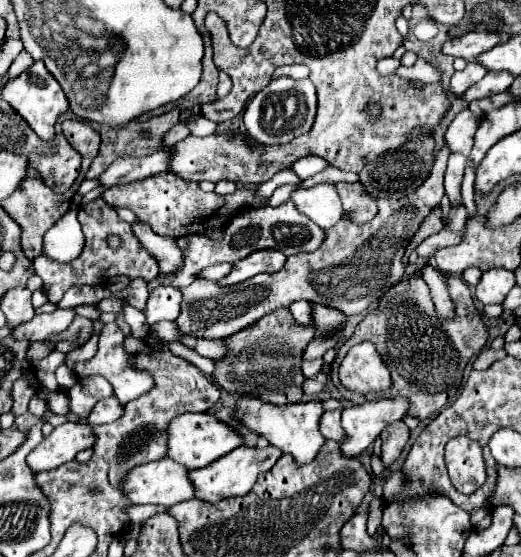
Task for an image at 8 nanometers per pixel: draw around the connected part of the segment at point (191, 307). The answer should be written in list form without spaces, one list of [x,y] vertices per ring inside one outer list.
[[[444,143],[436,155],[430,177],[412,195],[408,195],[408,203],[400,203],[400,199],[376,199],[378,215],[364,225],[350,221],[348,213],[344,213],[332,229],[324,231],[324,243],[314,253],[290,255],[278,273],[260,273],[228,289],[220,289],[216,281],[194,281],[188,289],[182,289],[184,303],[180,317],[176,319],[180,331],[196,333],[196,337],[224,339],[250,327],[274,309],[288,307],[294,301],[332,305],[346,315],[364,313],[404,277],[406,267],[402,257],[406,245],[444,197],[444,171],[448,165],[448,155],[450,149]]]

